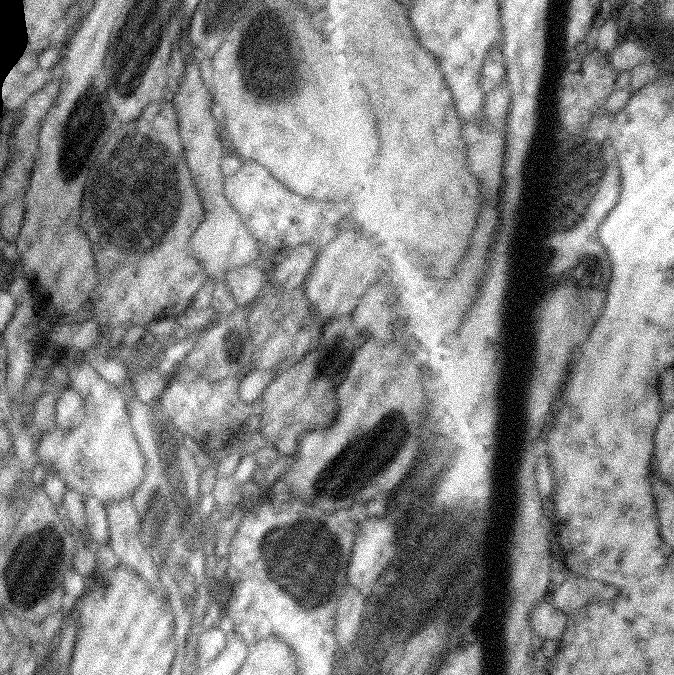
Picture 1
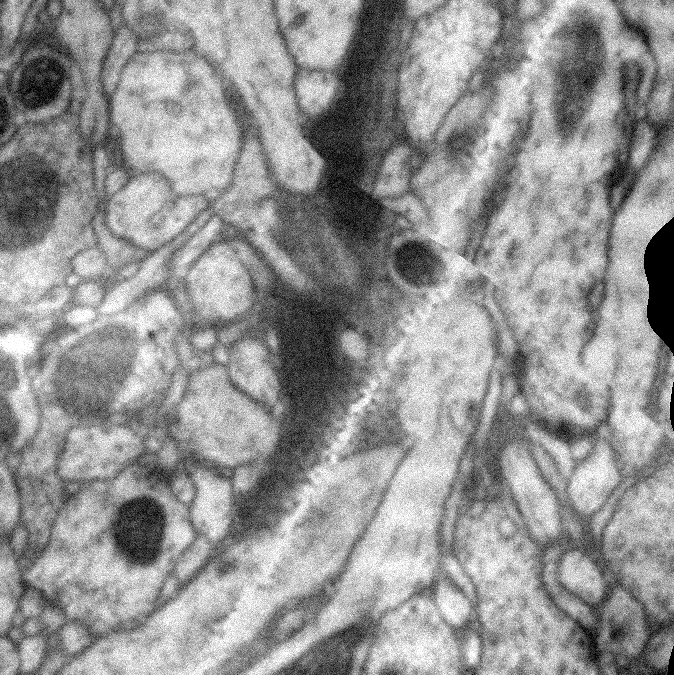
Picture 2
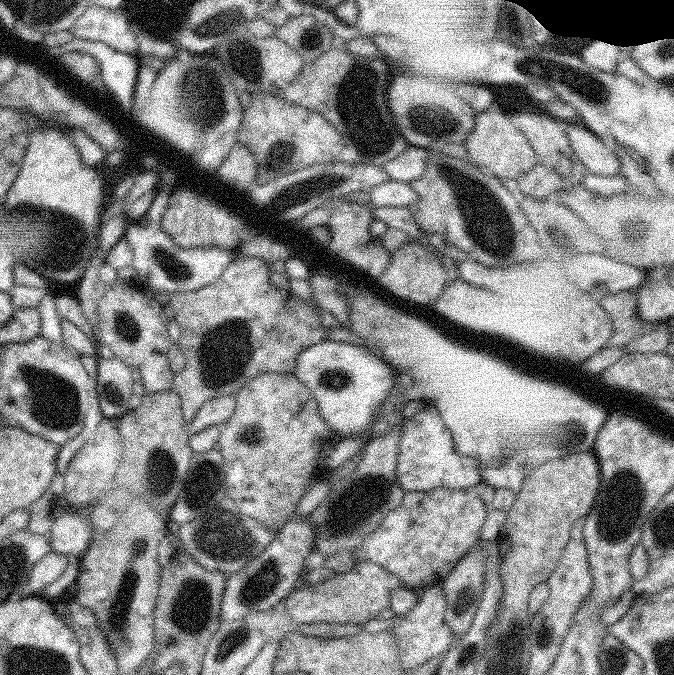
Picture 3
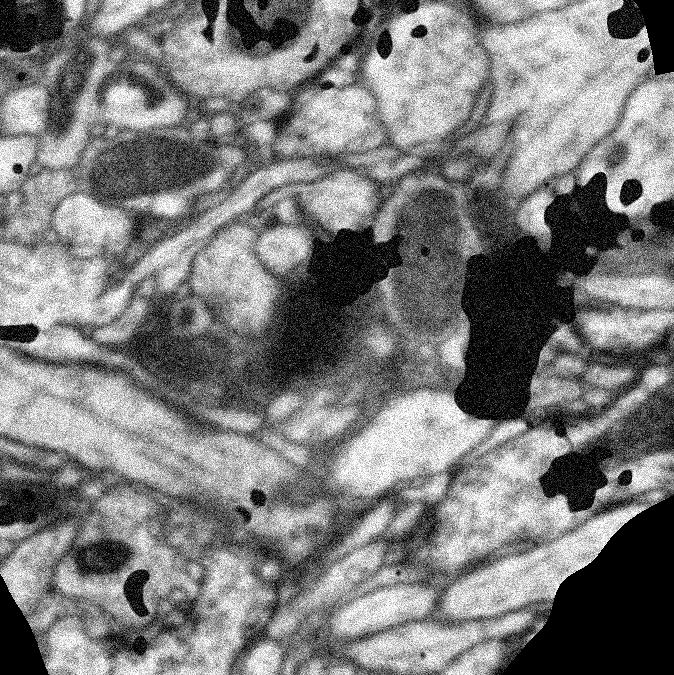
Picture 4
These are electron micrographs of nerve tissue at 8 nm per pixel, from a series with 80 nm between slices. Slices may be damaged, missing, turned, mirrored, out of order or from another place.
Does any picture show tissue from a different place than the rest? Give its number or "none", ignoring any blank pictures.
3

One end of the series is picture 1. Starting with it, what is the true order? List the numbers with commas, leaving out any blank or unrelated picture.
1, 2, 4

